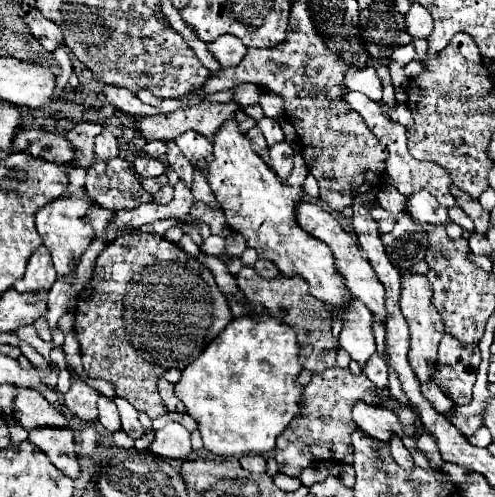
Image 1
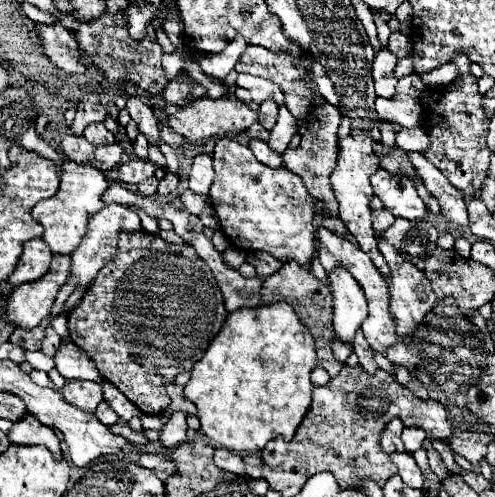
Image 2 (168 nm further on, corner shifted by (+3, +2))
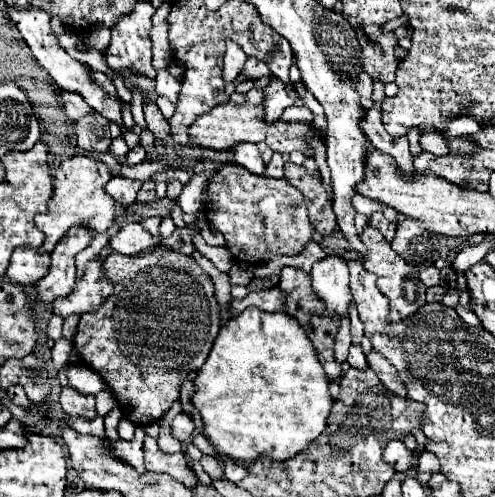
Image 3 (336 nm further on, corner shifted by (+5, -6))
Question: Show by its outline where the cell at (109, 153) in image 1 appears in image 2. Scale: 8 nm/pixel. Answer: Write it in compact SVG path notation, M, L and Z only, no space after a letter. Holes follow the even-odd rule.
M103 122L91 124L91 144L105 146L105 144L113 144L113 142L115 142L115 136L103 126Z

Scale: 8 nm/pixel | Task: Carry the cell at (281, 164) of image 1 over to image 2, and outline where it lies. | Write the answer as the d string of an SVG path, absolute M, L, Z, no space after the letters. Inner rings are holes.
M251 140L251 142L249 142L249 148L253 150L255 158L257 158L261 164L271 166L271 168L281 168L281 166L283 166L281 154L273 152L273 150L267 146L267 142L263 142L263 140Z

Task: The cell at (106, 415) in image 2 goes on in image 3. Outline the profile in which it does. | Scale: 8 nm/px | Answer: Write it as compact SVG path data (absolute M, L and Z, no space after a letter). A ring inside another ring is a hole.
M107 388L101 390L95 398L97 398L97 414L99 416L105 416L115 406L115 400L113 400L113 396L111 396L111 392Z

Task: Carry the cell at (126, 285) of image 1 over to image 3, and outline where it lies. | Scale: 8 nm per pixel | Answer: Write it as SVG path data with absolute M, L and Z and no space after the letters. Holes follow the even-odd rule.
M159 244L135 256L121 256L121 252L113 252L107 258L109 260L105 260L103 268L105 276L109 276L113 284L113 296L103 300L101 310L81 314L73 348L77 356L93 372L97 372L103 382L107 382L123 416L135 426L147 426L159 420L179 398L179 388L187 374L205 364L221 330L221 306L213 294L211 276L205 274L191 256Z

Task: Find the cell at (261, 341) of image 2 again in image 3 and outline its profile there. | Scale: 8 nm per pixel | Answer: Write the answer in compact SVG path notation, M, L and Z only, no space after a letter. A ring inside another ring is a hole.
M247 308L221 328L207 362L197 372L191 404L201 412L205 436L221 456L243 464L249 464L259 456L287 460L309 448L309 444L325 430L333 406L327 386L329 380L315 356L315 348L293 316L285 312L271 314L259 308Z

